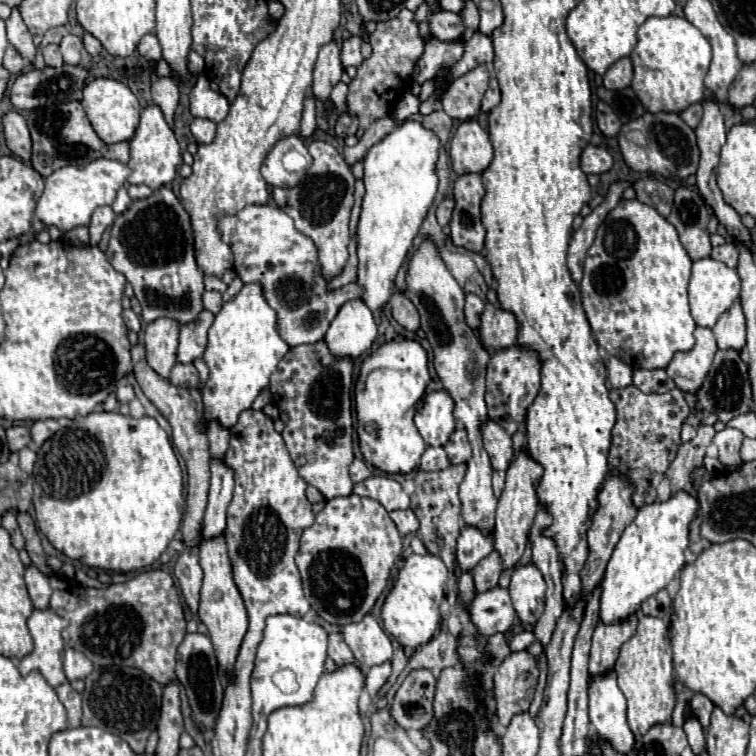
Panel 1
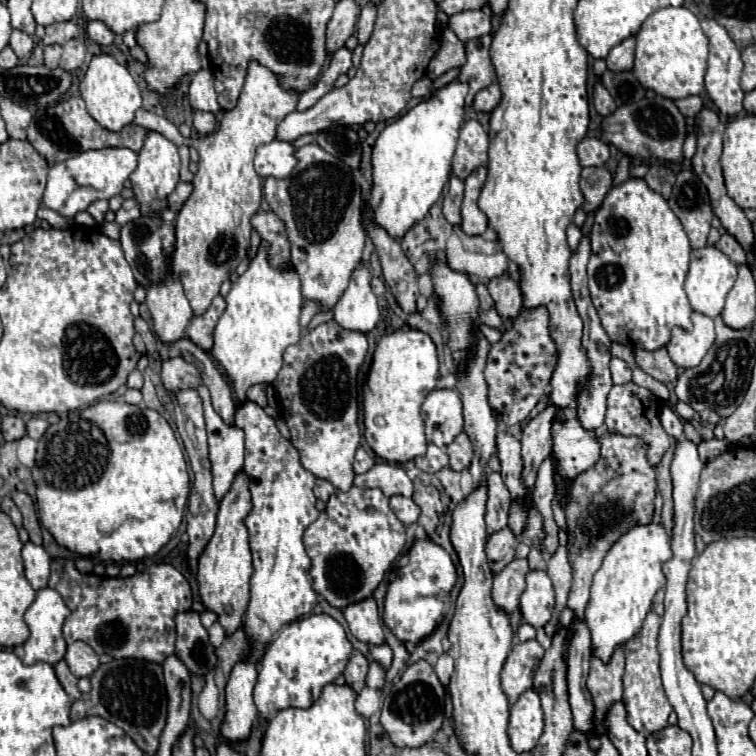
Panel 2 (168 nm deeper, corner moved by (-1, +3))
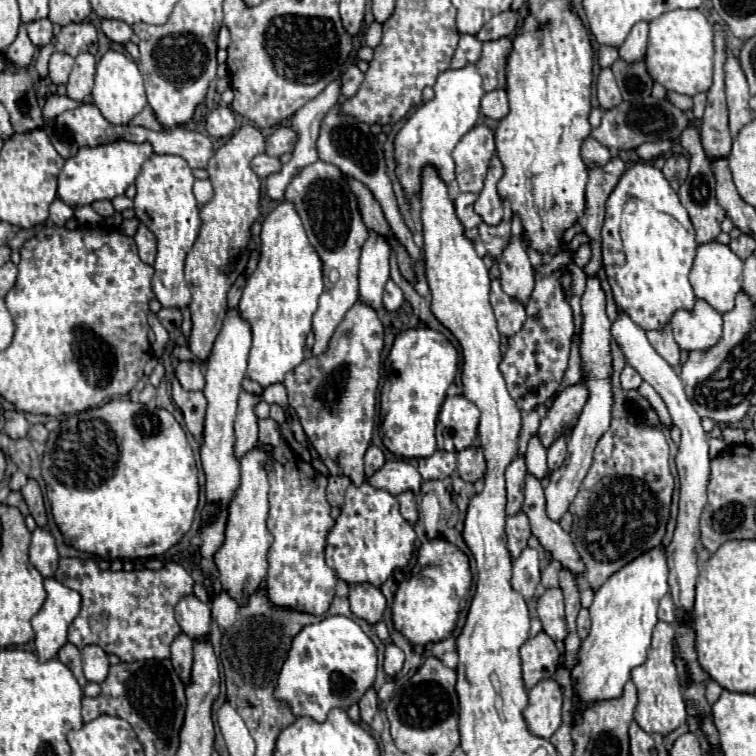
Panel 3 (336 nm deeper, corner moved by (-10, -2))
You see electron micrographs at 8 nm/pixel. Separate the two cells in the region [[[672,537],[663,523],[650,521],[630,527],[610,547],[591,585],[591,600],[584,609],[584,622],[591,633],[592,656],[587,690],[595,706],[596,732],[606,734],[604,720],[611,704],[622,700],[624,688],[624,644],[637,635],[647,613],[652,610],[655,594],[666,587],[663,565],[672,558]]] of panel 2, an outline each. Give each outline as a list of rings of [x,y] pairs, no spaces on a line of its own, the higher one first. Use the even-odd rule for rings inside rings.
[[[650,521],[630,527],[610,547],[591,585],[591,600],[584,609],[584,622],[591,633],[592,654],[610,661],[616,648],[637,635],[647,613],[652,610],[655,594],[666,587],[663,565],[672,558],[672,537],[663,523]]]
[[[620,646],[614,650],[610,661],[600,661],[599,657],[594,655],[590,657],[590,670],[586,684],[595,706],[596,732],[601,734],[606,734],[604,720],[607,709],[611,708],[611,704],[622,700],[625,656],[624,648]]]

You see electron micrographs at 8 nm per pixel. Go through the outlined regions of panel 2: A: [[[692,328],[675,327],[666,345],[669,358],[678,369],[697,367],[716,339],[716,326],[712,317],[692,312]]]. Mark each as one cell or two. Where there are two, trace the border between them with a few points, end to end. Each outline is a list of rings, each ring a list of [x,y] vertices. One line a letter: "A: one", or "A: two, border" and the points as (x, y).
A: one

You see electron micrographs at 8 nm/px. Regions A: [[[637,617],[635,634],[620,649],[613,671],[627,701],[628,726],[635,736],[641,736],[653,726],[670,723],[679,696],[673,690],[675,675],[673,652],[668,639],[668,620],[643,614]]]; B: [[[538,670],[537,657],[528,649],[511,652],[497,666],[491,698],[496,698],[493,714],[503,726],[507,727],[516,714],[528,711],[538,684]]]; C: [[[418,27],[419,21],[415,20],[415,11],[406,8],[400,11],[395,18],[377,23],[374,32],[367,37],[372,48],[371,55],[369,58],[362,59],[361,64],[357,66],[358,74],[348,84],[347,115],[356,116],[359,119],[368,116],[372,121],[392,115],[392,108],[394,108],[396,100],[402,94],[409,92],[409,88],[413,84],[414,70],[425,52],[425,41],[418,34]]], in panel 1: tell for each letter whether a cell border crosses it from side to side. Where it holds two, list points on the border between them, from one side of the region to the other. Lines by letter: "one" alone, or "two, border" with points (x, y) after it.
A: one
B: one
C: one

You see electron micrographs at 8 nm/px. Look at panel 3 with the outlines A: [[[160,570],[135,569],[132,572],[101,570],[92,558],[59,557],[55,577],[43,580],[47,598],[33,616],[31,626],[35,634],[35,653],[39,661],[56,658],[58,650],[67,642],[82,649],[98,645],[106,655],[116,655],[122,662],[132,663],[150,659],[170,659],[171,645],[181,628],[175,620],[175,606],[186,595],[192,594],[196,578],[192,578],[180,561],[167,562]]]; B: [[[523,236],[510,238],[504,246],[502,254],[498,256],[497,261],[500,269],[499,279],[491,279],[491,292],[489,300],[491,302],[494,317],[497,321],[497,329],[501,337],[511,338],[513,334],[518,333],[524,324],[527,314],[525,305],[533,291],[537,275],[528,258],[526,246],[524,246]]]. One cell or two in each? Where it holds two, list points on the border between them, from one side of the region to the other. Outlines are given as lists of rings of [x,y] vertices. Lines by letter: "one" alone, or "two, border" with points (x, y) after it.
A: two, border (55, 577), (65, 585), (75, 589), (80, 597), (79, 612), (67, 627), (67, 640)
B: two, border (499, 279), (501, 288), (509, 295), (519, 299), (524, 305)

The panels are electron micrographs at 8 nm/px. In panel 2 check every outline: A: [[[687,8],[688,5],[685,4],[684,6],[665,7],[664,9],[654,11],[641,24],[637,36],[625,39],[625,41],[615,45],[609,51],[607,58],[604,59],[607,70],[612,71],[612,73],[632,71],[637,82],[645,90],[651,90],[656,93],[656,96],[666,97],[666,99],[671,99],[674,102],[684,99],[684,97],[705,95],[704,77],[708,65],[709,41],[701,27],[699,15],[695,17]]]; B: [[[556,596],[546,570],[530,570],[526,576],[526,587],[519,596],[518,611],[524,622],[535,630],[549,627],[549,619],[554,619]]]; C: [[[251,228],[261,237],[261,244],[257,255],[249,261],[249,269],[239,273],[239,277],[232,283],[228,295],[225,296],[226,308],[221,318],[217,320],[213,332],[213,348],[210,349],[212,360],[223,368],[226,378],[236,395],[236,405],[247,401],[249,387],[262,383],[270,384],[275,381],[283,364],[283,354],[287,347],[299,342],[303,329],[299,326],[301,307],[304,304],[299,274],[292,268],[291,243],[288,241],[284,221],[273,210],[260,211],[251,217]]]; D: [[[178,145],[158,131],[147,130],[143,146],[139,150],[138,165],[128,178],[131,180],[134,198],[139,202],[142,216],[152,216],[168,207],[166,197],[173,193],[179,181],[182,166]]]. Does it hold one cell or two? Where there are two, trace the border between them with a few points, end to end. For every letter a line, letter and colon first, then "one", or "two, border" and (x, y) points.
A: two, border (635, 36), (634, 53), (632, 70)
B: one
C: two, border (262, 242), (267, 245), (266, 252), (272, 265), (290, 267)
D: one

